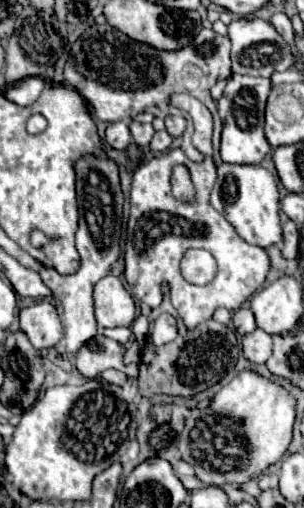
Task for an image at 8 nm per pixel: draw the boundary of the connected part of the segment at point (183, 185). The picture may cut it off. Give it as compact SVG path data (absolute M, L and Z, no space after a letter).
M177 164L177 168L173 168L173 176L171 176L171 190L173 196L185 204L193 202L195 196L195 188L189 176L189 170L183 164Z

